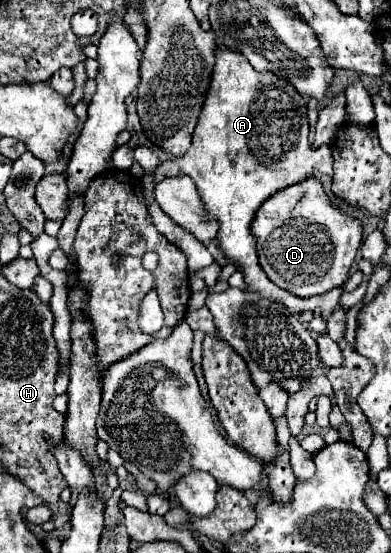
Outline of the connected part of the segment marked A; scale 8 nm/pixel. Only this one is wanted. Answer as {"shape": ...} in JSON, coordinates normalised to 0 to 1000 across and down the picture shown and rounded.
{"shape":[[[558,87],[542,145],[496,231],[486,275],[404,297],[389,311],[389,329],[402,333],[419,322],[465,315],[486,318],[506,336],[532,387],[552,391],[563,401],[558,438],[568,459],[614,481],[634,524],[650,524],[752,564],[803,561],[818,553],[824,571],[839,571],[839,564],[864,553],[875,521],[854,521],[829,535],[798,539],[757,539],[716,524],[685,506],[685,499],[675,499],[655,463],[655,438],[639,423],[639,401],[691,351],[747,336],[803,311],[849,318],[849,278],[834,275],[834,268],[793,268],[777,177],[737,145],[701,130],[655,130],[639,112],[624,108],[619,94]]]}

